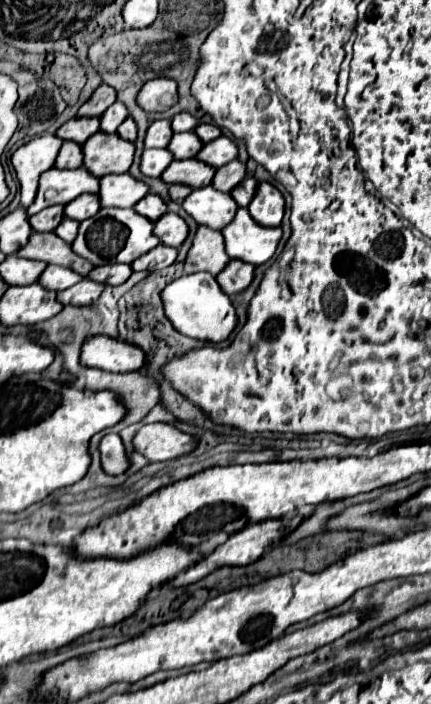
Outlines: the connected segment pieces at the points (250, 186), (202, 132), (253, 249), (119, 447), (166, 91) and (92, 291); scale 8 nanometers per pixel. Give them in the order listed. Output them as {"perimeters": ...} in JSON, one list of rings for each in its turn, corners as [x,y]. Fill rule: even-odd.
{"perimeters":[[[[246,177],[230,195],[234,197],[234,201],[238,203],[238,207],[248,207],[248,203],[254,197],[254,191],[258,187],[258,181],[254,177]]],[[[200,123],[200,125],[196,127],[196,135],[198,135],[204,143],[208,143],[208,141],[212,141],[212,139],[218,139],[218,137],[222,135],[222,131],[220,131],[216,125]]],[[[238,209],[234,221],[222,229],[226,241],[226,253],[232,259],[240,259],[252,265],[264,265],[272,259],[280,239],[280,227],[260,227],[252,221],[248,209]]],[[[110,433],[102,439],[100,453],[102,453],[102,469],[108,475],[114,475],[114,477],[122,475],[130,467],[130,459],[126,455],[122,439],[116,433]]],[[[166,77],[152,79],[138,93],[138,105],[148,113],[166,111],[174,103],[178,103],[178,93],[176,93],[176,81],[174,79],[166,79]]],[[[82,279],[80,283],[68,287],[66,291],[60,291],[58,293],[58,301],[62,305],[90,305],[100,297],[102,289],[104,289],[102,283],[96,283],[96,281],[90,281],[90,279]]]]}

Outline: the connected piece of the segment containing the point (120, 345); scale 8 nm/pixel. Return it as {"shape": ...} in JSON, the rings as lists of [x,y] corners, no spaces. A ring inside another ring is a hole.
{"shape":[[[90,337],[82,347],[82,365],[98,367],[112,373],[140,371],[146,365],[146,355],[136,345],[112,337]]]}

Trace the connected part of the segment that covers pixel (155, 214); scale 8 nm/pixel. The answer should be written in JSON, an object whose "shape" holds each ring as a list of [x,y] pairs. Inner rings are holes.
{"shape":[[[148,193],[142,201],[136,203],[134,207],[138,213],[142,213],[144,217],[150,217],[150,221],[156,221],[158,217],[162,217],[166,213],[166,203],[162,201],[160,195],[156,193]]]}

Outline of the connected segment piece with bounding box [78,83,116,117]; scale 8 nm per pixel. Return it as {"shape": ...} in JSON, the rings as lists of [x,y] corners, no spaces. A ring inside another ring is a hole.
{"shape":[[[102,83],[94,91],[94,95],[80,107],[78,117],[100,117],[114,101],[116,101],[116,91],[110,85]]]}

